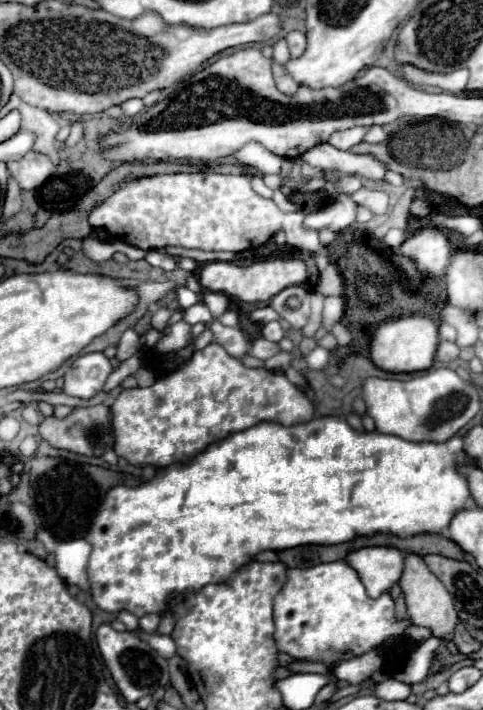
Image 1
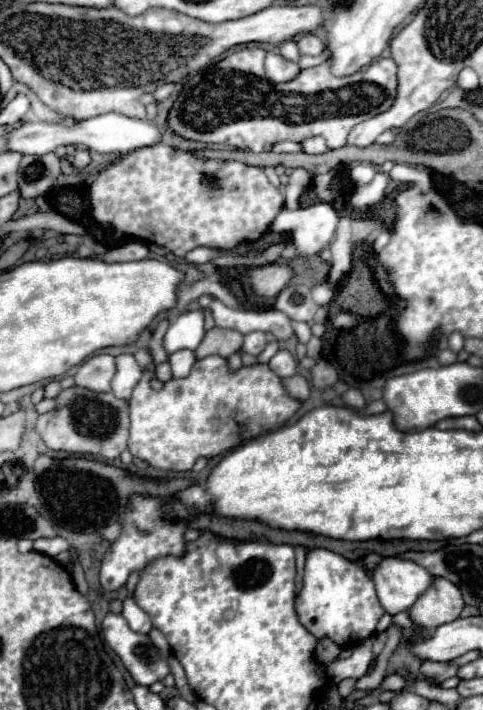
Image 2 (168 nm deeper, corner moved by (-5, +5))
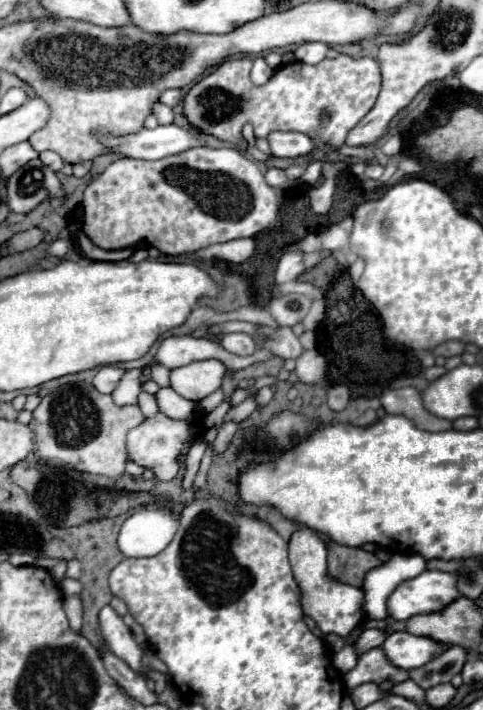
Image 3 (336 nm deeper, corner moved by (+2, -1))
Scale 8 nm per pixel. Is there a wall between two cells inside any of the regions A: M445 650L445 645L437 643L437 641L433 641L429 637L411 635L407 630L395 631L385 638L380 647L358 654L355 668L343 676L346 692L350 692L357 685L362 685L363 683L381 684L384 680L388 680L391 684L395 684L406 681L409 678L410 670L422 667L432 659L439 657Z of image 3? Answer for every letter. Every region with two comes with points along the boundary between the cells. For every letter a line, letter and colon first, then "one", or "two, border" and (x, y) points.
A: two, border (380, 646), (382, 653), (392, 664), (399, 668), (404, 668), (408, 672)

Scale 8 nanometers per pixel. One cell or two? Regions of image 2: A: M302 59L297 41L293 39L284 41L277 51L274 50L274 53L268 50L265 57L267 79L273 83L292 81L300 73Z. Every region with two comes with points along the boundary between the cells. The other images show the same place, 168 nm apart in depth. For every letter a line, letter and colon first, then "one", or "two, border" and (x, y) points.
A: two, border (277, 50), (285, 58), (299, 62)

